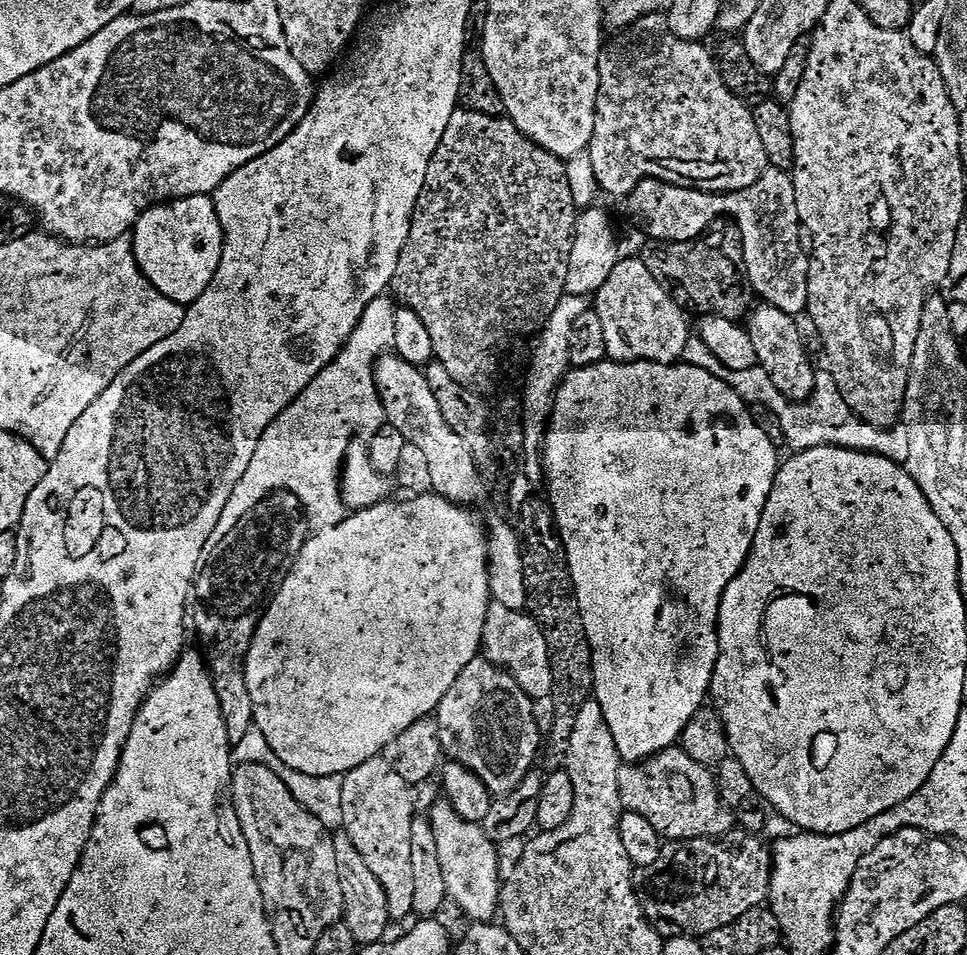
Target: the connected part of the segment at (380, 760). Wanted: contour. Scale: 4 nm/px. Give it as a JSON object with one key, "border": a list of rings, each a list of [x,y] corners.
{"border":[[[383,755],[370,758],[347,773],[342,786],[343,831],[347,832],[350,842],[358,846],[358,854],[366,858],[366,866],[370,866],[374,878],[382,882],[382,890],[386,890],[388,914],[393,921],[413,915],[414,873],[410,866],[410,826],[417,812],[412,805],[412,792],[413,789]]]}

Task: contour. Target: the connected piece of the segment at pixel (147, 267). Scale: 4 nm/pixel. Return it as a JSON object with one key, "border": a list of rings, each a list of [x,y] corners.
{"border":[[[211,195],[187,196],[181,200],[170,200],[162,204],[153,204],[136,219],[136,227],[130,233],[132,253],[142,266],[142,274],[154,282],[154,286],[163,289],[174,302],[185,306],[192,305],[200,298],[206,286],[218,274],[218,266],[224,249],[224,232],[216,210],[216,201]]]}

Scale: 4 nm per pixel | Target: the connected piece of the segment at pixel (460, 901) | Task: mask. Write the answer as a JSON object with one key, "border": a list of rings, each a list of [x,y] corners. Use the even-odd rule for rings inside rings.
{"border":[[[439,802],[432,808],[430,819],[434,839],[438,845],[438,863],[442,866],[442,878],[446,878],[448,900],[456,903],[472,922],[492,922],[501,911],[500,856],[497,845],[486,838],[483,827],[466,822],[446,802]]]}

